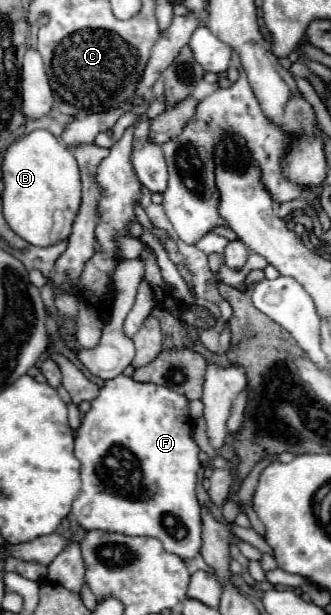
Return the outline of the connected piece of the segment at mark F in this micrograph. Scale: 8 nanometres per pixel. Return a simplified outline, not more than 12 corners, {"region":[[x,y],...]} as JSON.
{"region":[[123,374],[75,432],[85,530],[191,560],[189,400]]}

